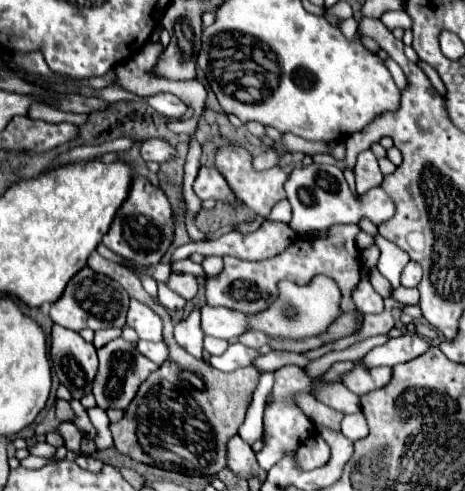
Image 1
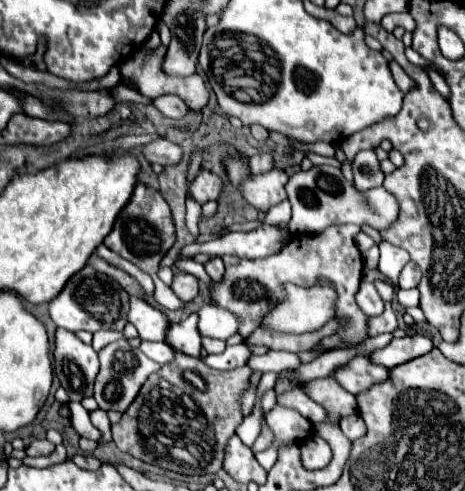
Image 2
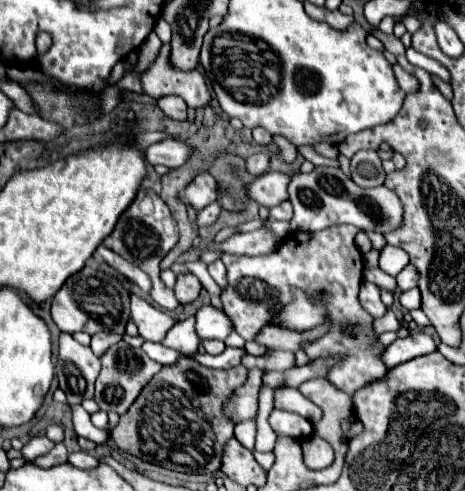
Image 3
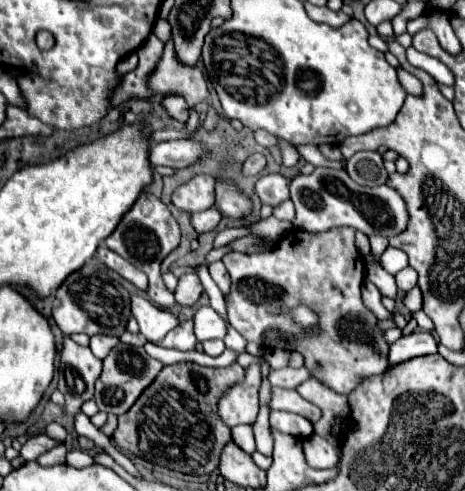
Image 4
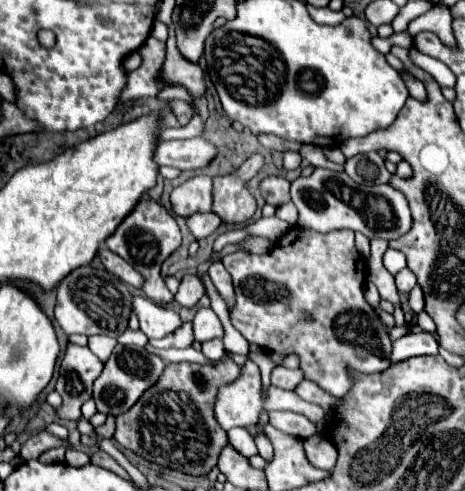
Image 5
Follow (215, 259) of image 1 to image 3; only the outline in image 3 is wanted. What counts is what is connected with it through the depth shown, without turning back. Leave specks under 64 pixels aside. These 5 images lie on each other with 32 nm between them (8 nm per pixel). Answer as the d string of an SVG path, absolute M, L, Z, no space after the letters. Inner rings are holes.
M222 260L212 262L212 264L208 266L208 270L210 270L210 276L216 280L216 284L224 290L224 288L226 288L226 284L228 284L228 280L226 280L226 268L224 268Z

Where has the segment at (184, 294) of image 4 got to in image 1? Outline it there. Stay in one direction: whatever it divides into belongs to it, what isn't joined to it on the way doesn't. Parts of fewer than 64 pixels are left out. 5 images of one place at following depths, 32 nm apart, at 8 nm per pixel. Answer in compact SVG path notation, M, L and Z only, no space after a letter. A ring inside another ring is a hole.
M172 274L170 282L168 282L168 288L174 290L184 300L192 300L198 292L198 282L192 274Z

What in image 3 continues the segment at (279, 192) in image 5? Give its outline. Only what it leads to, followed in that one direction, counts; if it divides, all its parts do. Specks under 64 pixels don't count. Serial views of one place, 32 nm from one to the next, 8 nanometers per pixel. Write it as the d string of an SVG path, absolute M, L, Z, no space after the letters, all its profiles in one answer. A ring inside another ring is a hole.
M266 172L250 184L250 200L256 200L260 206L278 206L280 202L288 200L288 182L290 176L282 172Z

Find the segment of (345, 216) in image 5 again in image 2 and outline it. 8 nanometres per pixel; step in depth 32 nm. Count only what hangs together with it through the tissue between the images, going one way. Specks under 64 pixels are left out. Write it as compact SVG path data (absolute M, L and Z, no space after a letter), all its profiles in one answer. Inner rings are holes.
M314 166L308 172L298 170L296 174L290 176L286 184L286 192L292 204L292 220L288 222L292 234L294 232L314 234L332 224L356 224L356 226L372 224L372 228L380 232L390 228L400 214L396 196L390 194L384 186L376 188L374 196L368 192L360 192L350 182L346 182L340 168L334 166Z

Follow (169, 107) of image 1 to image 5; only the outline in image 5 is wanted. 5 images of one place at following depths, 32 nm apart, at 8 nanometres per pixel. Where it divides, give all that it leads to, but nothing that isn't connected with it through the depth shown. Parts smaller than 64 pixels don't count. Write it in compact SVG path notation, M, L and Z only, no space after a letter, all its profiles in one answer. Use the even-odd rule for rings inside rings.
M170 100L170 104L172 104L174 112L176 112L176 118L178 118L180 126L186 126L190 122L190 118L194 116L194 110L186 102L182 102L182 100Z

